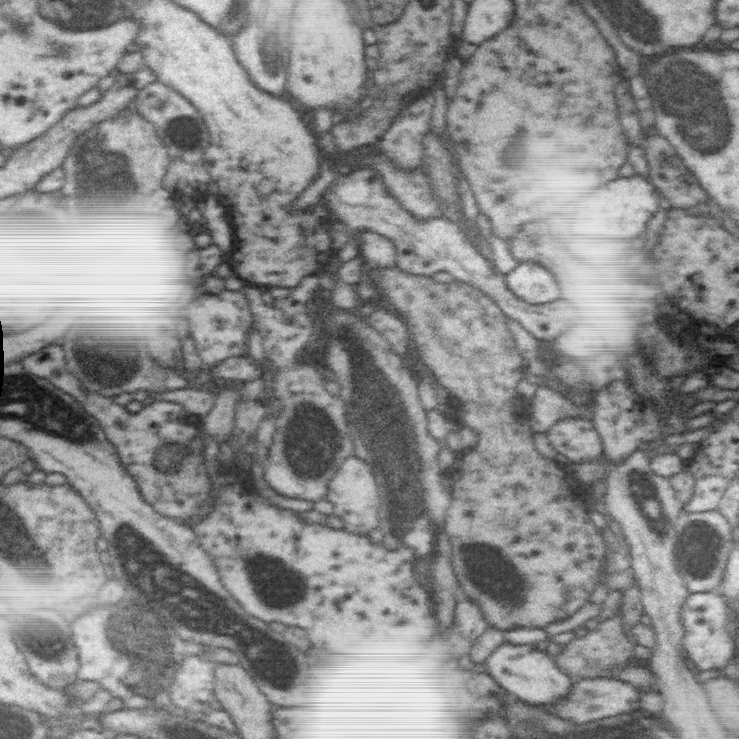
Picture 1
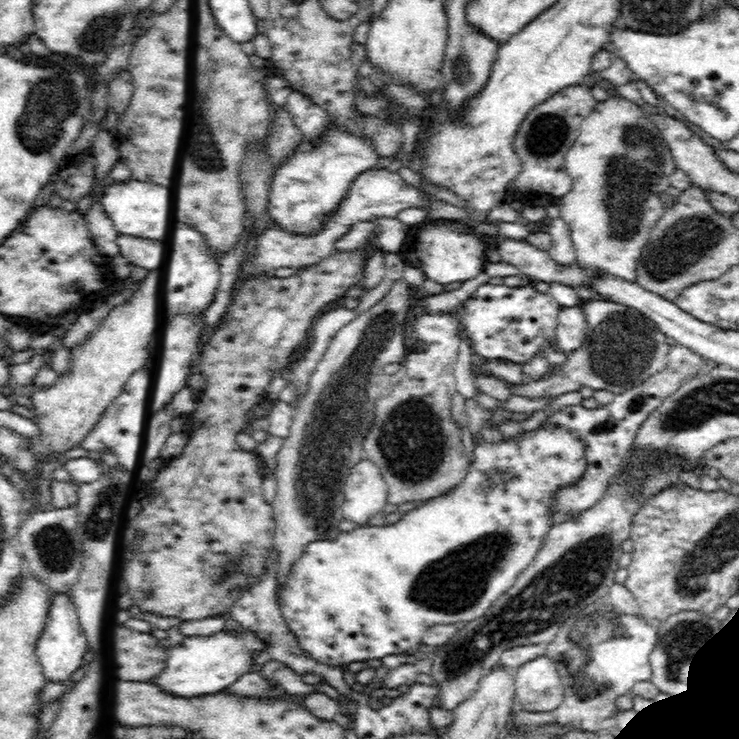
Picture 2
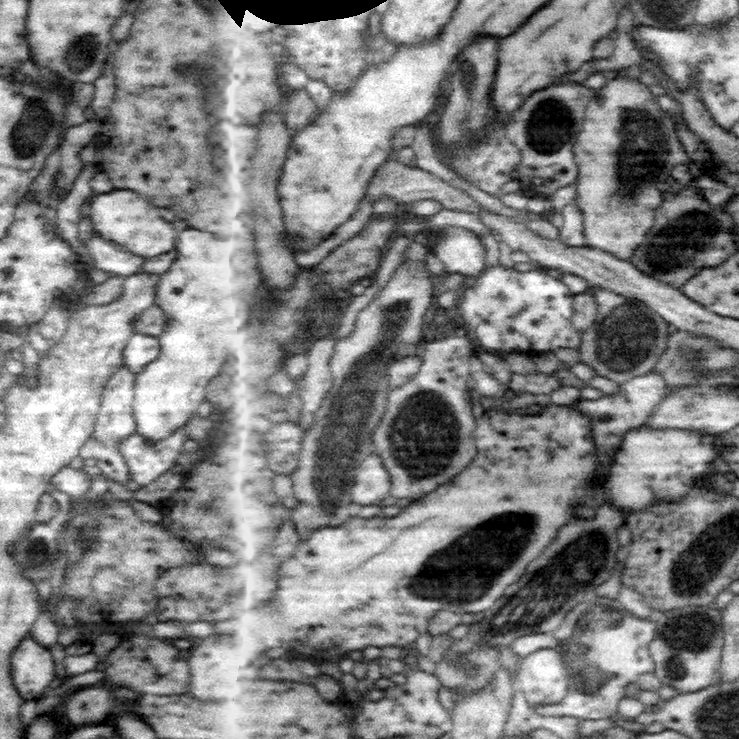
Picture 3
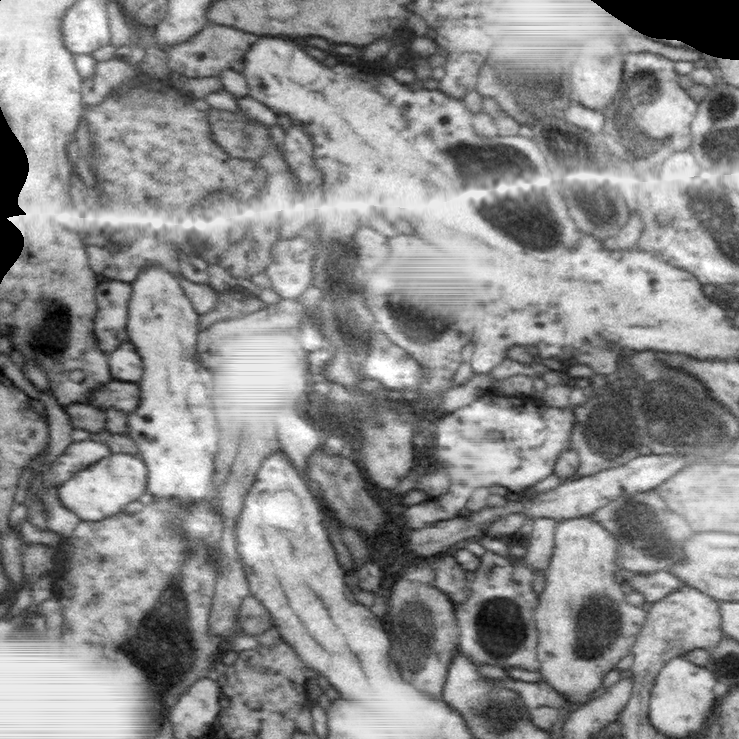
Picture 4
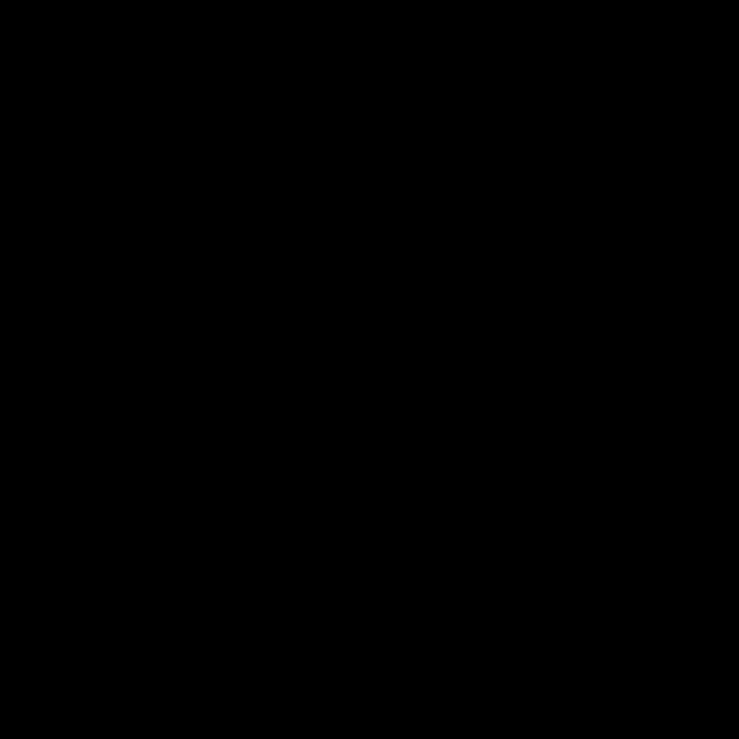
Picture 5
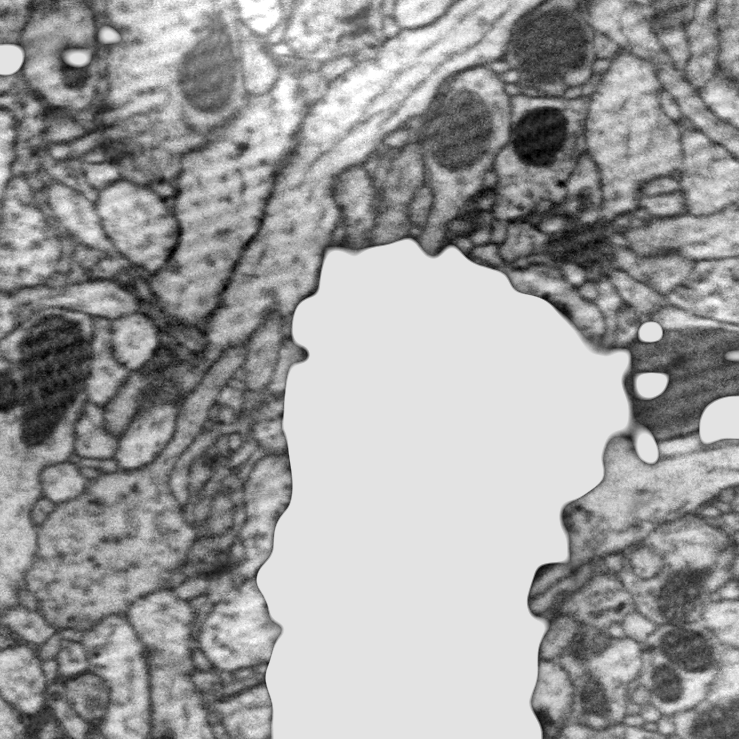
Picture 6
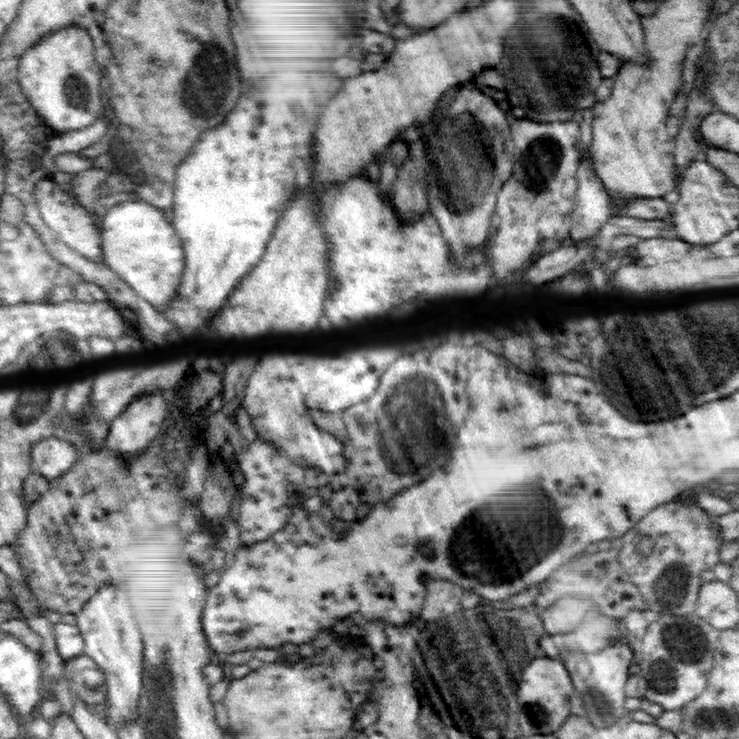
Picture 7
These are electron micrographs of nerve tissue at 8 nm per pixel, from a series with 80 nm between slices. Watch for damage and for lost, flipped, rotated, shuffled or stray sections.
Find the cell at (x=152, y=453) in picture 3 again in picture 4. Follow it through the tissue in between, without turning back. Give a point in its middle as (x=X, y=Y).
(x=109, y=263)

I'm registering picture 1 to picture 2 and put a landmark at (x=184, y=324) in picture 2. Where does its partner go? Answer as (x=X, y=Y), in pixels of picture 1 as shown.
(x=535, y=325)

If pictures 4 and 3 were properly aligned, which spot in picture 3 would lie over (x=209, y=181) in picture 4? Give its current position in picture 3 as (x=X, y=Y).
(x=176, y=541)

